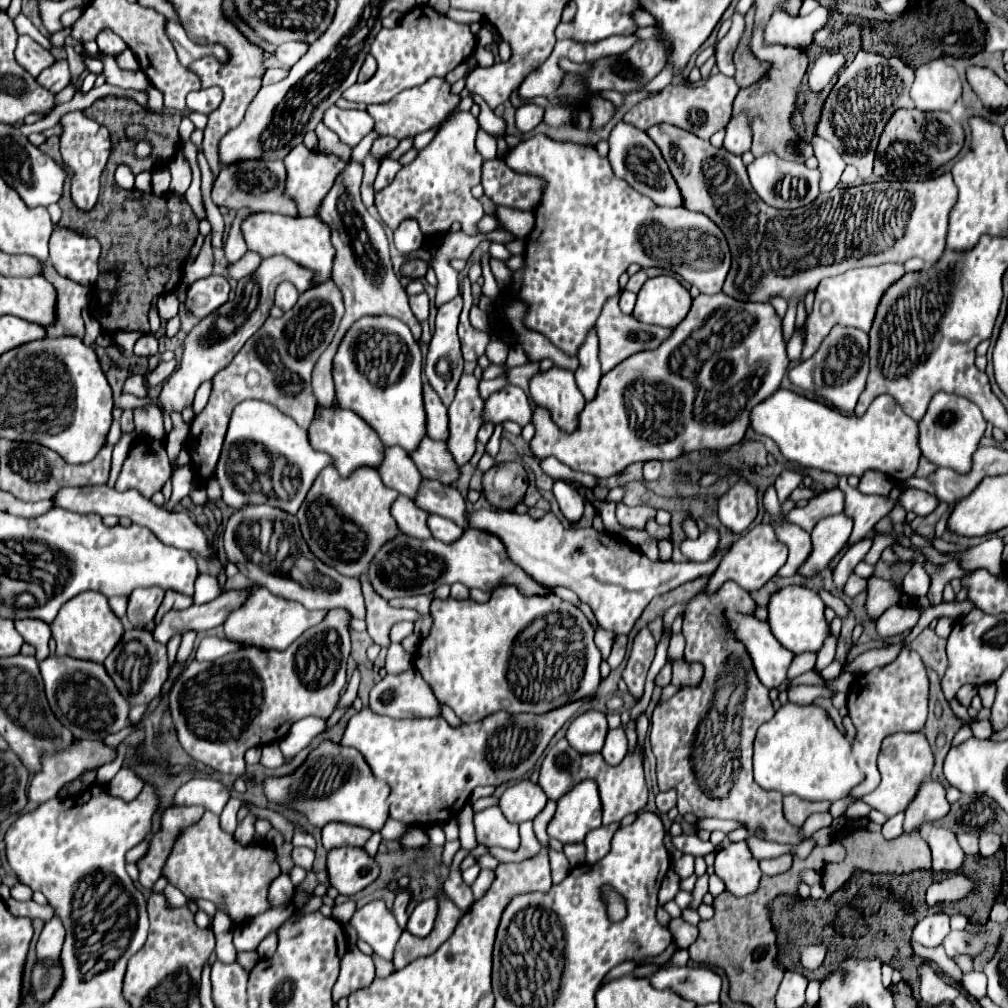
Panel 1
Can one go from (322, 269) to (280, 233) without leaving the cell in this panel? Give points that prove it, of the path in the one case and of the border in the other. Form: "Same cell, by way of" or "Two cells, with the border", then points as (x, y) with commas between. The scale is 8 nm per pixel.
Same cell, by way of (307, 246)

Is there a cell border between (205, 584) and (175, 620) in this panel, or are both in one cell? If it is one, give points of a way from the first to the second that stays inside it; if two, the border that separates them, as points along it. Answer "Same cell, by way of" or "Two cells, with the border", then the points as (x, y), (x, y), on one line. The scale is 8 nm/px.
Two cells, with the border (193, 604), (209, 603), (211, 600), (213, 600), (213, 598), (221, 597), (224, 593), (227, 592)

